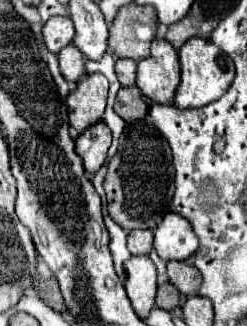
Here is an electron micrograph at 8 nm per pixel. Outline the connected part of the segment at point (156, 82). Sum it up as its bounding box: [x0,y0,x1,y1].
[137,39,179,105]

